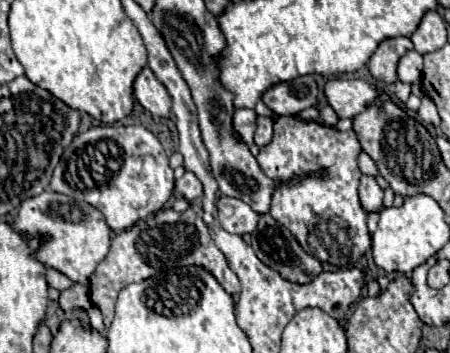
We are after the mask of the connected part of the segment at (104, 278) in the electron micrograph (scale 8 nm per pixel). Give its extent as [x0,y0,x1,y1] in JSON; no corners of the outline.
[90,204,240,328]

